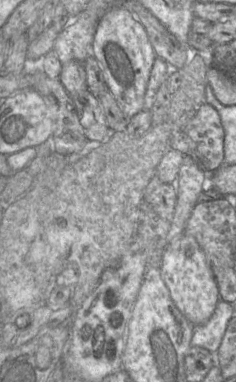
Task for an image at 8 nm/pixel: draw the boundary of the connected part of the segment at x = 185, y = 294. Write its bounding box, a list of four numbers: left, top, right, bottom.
[160,233,220,326]

